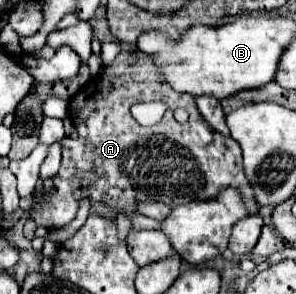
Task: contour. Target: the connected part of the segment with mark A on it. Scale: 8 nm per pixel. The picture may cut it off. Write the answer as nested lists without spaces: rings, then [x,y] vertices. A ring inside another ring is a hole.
[[[140,49],[122,51],[112,65],[102,67],[100,75],[90,79],[90,83],[82,89],[82,93],[70,99],[70,119],[78,131],[78,139],[62,141],[62,165],[60,171],[52,177],[52,187],[40,185],[38,191],[34,193],[34,203],[44,201],[42,207],[36,209],[36,213],[30,213],[30,219],[38,227],[52,229],[68,225],[78,213],[80,199],[90,199],[90,203],[106,203],[114,211],[128,213],[136,211],[136,205],[144,201],[160,201],[168,207],[174,207],[182,205],[182,199],[200,199],[200,193],[218,195],[218,191],[228,185],[232,185],[242,193],[250,211],[256,211],[256,203],[252,201],[254,191],[242,169],[240,145],[232,137],[222,137],[220,133],[216,133],[202,119],[192,95],[176,93],[174,89],[168,89],[168,85],[160,83],[154,61]],[[138,101],[162,101],[164,105],[168,105],[162,121],[156,123],[154,127],[138,125],[130,115],[130,105]],[[180,107],[190,113],[186,123],[178,123],[174,119],[174,111]]]

